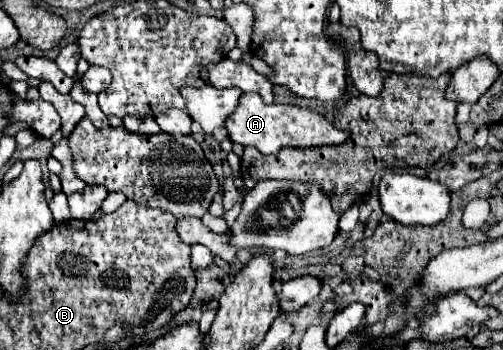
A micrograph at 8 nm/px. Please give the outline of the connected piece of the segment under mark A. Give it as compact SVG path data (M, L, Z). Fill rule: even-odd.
M243 94L239 100L239 110L227 118L227 132L233 142L243 146L255 146L263 154L275 154L279 148L309 148L309 146L325 146L325 144L341 144L349 138L347 130L335 128L321 114L289 104L271 104L267 106L259 94Z

